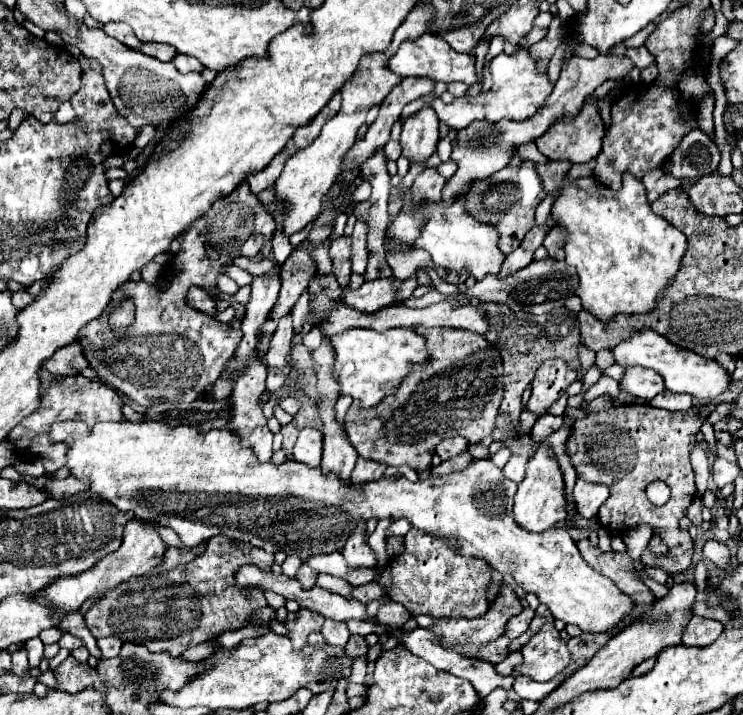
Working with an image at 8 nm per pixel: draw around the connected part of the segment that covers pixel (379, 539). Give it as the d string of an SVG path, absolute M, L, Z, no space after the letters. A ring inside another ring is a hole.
M391 518L379 520L375 531L369 535L368 545L375 552L378 558L377 568L386 564L389 560L386 552L385 532L392 523L393 520Z

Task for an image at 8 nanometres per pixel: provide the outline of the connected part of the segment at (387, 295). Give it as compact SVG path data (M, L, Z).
M374 279L374 281L364 281L358 289L346 287L342 295L342 303L364 313L374 313L382 307L394 305L396 303L394 293L396 289L392 289L392 281Z

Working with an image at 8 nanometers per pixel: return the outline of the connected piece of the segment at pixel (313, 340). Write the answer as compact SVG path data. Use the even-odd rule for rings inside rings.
M312 327L312 331L302 337L302 343L304 343L306 347L310 347L310 349L316 349L316 347L322 343L322 339L324 339L322 331L320 331L318 327Z

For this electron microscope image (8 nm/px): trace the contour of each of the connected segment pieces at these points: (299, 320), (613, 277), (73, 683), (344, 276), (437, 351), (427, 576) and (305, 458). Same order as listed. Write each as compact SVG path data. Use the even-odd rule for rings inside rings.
M304 291L302 297L296 301L294 309L290 311L290 315L292 315L292 319L294 319L294 331L296 331L296 333L302 331L302 325L306 323L308 313L310 313L310 293Z
M632 173L622 175L622 189L614 191L594 175L576 181L562 181L556 189L556 197L552 203L552 219L556 227L566 231L566 261L574 263L576 273L580 277L580 285L576 289L578 297L582 299L582 307L588 309L598 319L612 319L614 313L646 313L656 303L656 295L664 289L664 285L676 275L680 267L680 259L686 251L686 237L680 235L676 227L672 227L666 219L654 215L650 211L650 203L646 199L646 191L640 179Z
M72 655L60 665L60 667L56 667L54 669L54 677L56 677L56 689L60 689L60 691L68 691L68 693L78 693L78 691L82 691L82 689L88 689L88 687L96 687L96 691L104 691L104 695L106 695L106 689L104 689L104 683L100 685L100 681L98 681L98 675L96 675L96 671L88 665L88 663L78 663Z
M342 235L336 237L330 245L330 259L334 265L334 277L338 279L340 287L346 287L350 283L350 237Z
M414 327L418 335L426 339L428 363L416 363L412 371L396 389L396 395L388 395L376 407L360 407L360 403L352 403L346 413L346 435L352 447L364 459L372 459L384 465L408 465L414 471L422 473L430 467L432 451L442 437L464 437L468 443L480 443L486 435L492 435L494 419L498 415L498 407L504 397L504 377L502 377L502 357L492 343L480 333L466 329L448 329L448 327Z
M412 527L406 537L404 537L404 551L390 559L390 587L388 587L388 597L396 603L402 603L412 615L432 615L432 617L464 617L464 619L474 619L480 617L488 611L488 601L486 601L486 585L490 583L490 567L482 559L476 557L462 557L454 553L448 541L436 539L432 535L424 535L422 531L416 531Z
M302 429L294 445L296 461L308 467L318 467L322 457L322 433L318 429Z

